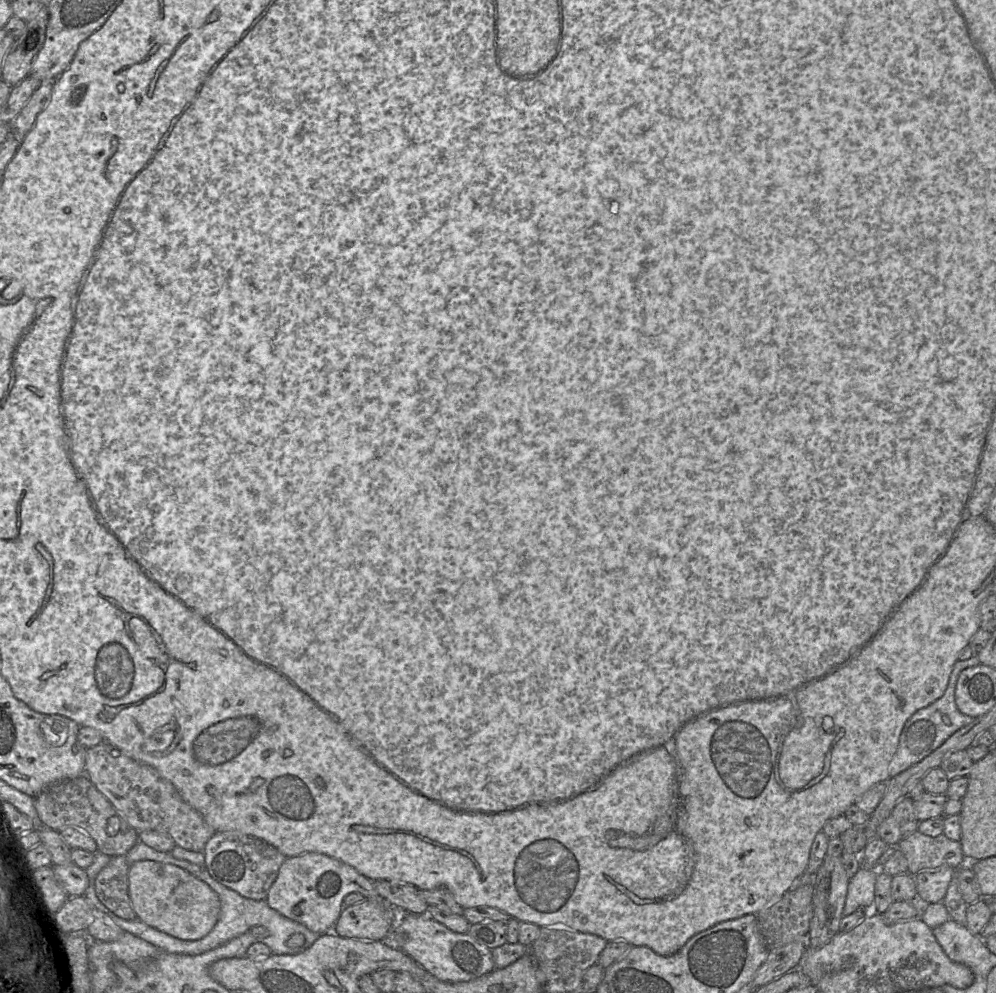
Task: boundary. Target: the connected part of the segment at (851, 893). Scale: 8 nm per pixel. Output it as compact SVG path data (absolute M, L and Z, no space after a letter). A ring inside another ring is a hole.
M861 867L850 878L843 916L848 916L859 909L873 906L877 874L878 870Z

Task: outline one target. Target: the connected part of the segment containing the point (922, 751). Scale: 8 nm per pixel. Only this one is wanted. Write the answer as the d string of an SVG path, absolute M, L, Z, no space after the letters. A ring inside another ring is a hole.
M975 655L967 660L958 660L953 666L944 694L929 706L915 712L905 723L898 749L890 762L889 775L894 777L919 763L941 746L953 733L968 725L976 717L970 717L959 711L955 703L955 687L961 671L966 668L979 665L979 659Z

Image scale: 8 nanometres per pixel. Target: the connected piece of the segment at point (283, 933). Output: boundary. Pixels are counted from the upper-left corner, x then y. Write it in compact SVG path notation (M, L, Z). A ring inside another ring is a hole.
M138 841L127 853L127 861L132 864L141 860L152 860L165 864L172 864L178 866L201 881L205 882L209 887L216 892L220 900L220 914L218 921L214 928L202 939L199 940L181 940L170 936L162 931L159 931L153 927L150 927L139 920L137 917L133 920L125 920L118 917L109 909L107 909L101 901L98 899L95 892L95 879L97 874L106 866L111 857L100 852L94 853L94 859L92 864L85 869L89 884L83 895L95 908L104 914L108 915L116 925L118 925L123 931L129 932L149 943L156 946L161 952L171 953L171 954L182 954L182 955L199 955L212 950L218 946L221 946L228 941L236 938L249 930L252 927L262 926L267 930L267 936L261 938L259 942L262 942L269 947L272 954L275 955L296 955L306 949L308 949L320 936L320 934L312 932L306 926L290 920L274 909L272 909L266 902L266 900L252 900L241 896L239 893L227 888L226 886L220 884L215 879L211 877L207 871L205 865L200 866L191 863L186 860L181 860L174 858L170 852L159 852L146 844Z

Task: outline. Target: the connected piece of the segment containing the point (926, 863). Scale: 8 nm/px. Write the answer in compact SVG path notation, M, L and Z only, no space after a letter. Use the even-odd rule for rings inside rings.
M919 831L911 833L897 844L908 863L908 873L916 875L925 870L936 870L941 866L959 869L968 861L960 841L953 841L943 833L937 837Z

